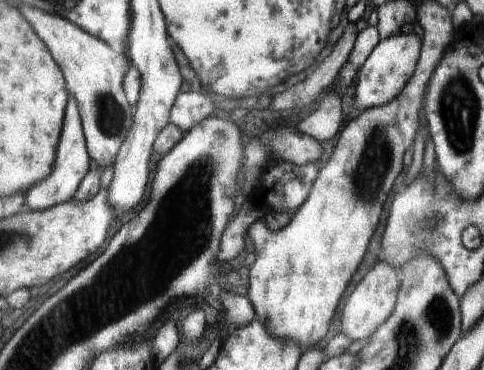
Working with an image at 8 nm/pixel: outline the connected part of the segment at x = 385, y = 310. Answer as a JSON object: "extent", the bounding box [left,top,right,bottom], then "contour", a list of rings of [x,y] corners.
{"extent":[341,262,401,341],"contour":[[[376,262],[375,267],[345,300],[345,308],[341,314],[341,331],[349,341],[363,340],[371,337],[377,328],[387,321],[397,305],[398,291],[401,289],[399,271],[391,265]]]}

